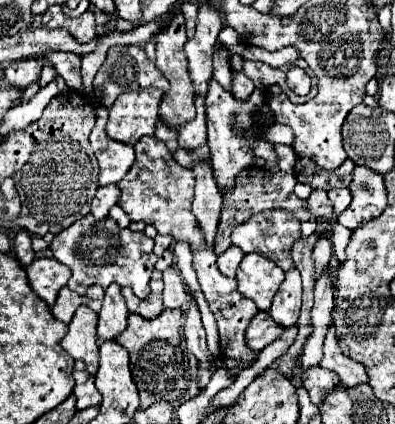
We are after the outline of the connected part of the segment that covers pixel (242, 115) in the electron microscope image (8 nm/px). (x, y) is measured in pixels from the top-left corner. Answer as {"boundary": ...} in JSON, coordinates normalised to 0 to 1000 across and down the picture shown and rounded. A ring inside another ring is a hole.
{"boundary":[[[544,186],[534,191],[529,219],[519,229],[524,318],[529,318],[524,342],[534,347],[534,380],[539,380],[539,399],[544,399],[544,417],[549,417],[554,441],[580,441],[595,427],[605,399],[641,384],[646,366],[641,366],[641,351],[630,347],[615,314],[646,290],[646,267],[666,243],[671,243],[671,224],[656,210],[646,210],[625,238],[605,238],[580,215],[554,205],[554,196]]]}

